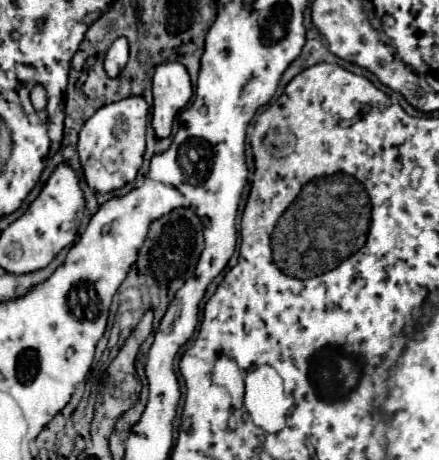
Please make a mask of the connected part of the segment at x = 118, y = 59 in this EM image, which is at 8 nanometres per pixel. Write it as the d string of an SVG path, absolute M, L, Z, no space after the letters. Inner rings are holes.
M120 38L120 40L116 40L112 46L110 46L108 54L106 54L104 66L106 66L108 74L112 76L112 64L114 64L114 76L118 76L120 70L122 70L122 68L126 66L126 62L128 62L129 43L126 38ZM112 46L114 46L114 48L112 48ZM124 46L126 46L126 48L124 48ZM112 52L114 52L114 56L112 56Z

